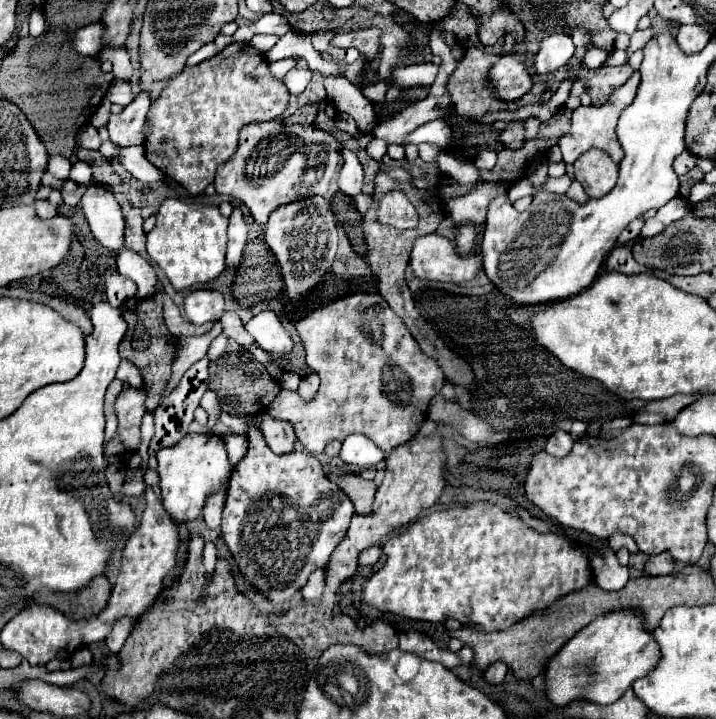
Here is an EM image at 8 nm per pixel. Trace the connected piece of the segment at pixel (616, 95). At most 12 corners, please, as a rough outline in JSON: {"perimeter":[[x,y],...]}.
{"perimeter":[[639,72],[603,106],[579,106],[571,134],[559,138],[563,162],[589,148],[615,162],[623,150],[615,136],[621,110],[633,102]]}

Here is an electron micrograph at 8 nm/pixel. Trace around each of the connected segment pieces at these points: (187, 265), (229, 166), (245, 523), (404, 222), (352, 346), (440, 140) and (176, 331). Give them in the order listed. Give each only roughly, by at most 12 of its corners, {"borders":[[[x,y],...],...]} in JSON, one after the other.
{"borders":[[[165,198],[147,254],[175,290],[225,270],[217,206]],[[253,122],[217,194],[257,224],[323,196],[341,142],[315,126]],[[257,426],[221,536],[281,608],[327,568],[355,510],[315,456]],[[401,190],[389,192],[377,208],[383,224],[415,228],[417,212]],[[379,292],[295,328],[317,396],[267,412],[307,452],[353,432],[391,452],[441,390]],[[445,120],[415,128],[401,146],[431,142],[447,148],[451,128]],[[165,298],[165,324],[177,338],[203,336],[213,322],[185,322],[179,308]]]}

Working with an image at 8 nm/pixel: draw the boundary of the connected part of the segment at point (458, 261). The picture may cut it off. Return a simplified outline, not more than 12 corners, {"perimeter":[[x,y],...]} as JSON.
{"perimeter":[[421,236],[411,250],[419,278],[473,280],[481,254],[461,256],[449,238]]}

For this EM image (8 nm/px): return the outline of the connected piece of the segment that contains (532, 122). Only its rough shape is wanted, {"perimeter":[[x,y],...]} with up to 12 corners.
{"perimeter":[[535,116],[523,120],[525,140],[535,140],[541,120]]}

